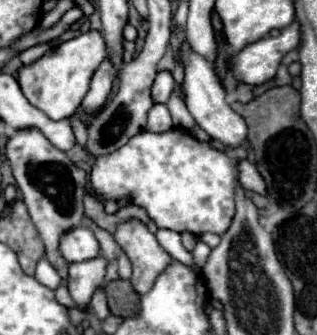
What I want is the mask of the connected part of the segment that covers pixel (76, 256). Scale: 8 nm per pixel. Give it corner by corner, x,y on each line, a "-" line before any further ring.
75,226
61,236
59,252
67,262
83,262
99,254
99,244
89,228

